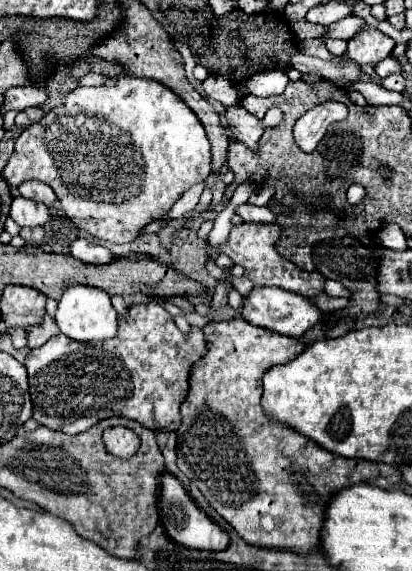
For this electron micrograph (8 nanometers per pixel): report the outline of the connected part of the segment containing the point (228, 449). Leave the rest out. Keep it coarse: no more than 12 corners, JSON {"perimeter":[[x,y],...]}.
{"perimeter":[[209,322],[177,466],[249,544],[305,554],[377,478],[261,408],[307,344]]}

